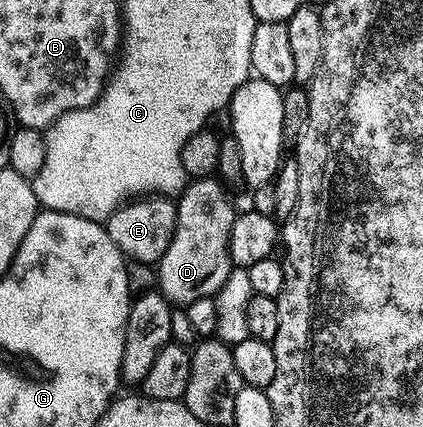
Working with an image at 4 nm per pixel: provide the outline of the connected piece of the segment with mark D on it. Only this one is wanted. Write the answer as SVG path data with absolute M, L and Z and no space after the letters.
M197 178L176 201L177 228L173 231L171 246L167 246L159 261L159 290L170 305L188 306L195 298L216 297L223 282L227 282L231 271L229 235L235 207L224 186L217 178Z

